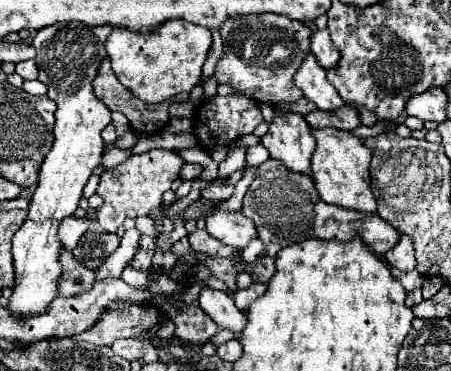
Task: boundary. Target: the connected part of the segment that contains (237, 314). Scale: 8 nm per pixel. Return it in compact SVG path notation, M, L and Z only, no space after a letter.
M202 287L200 297L198 297L198 305L202 305L202 311L208 317L212 317L212 321L220 329L230 329L234 333L240 333L246 327L246 321L248 321L246 313L240 311L234 305L234 299L224 291Z

